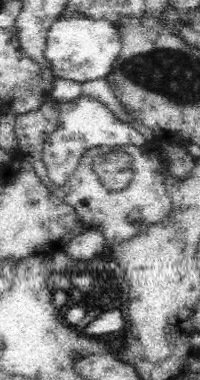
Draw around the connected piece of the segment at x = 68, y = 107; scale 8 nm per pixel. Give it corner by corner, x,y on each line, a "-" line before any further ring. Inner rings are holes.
80,95
73,101
60,103
60,116
56,131
51,133
47,141
43,143
42,155
52,183
56,186
63,186
76,171
82,155
90,149
100,146
124,147
132,143
140,145
143,142
143,137
132,127
119,121
104,103
86,95

